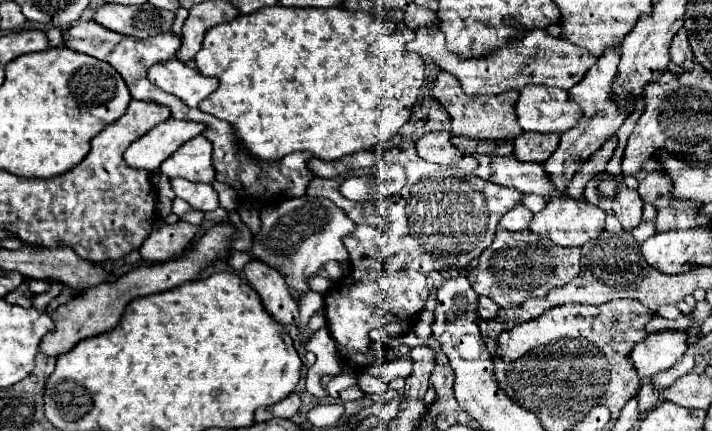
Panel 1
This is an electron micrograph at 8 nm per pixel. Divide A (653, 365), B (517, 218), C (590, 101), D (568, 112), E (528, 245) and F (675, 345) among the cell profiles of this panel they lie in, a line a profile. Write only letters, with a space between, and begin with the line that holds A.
A F
B
C
D
E

